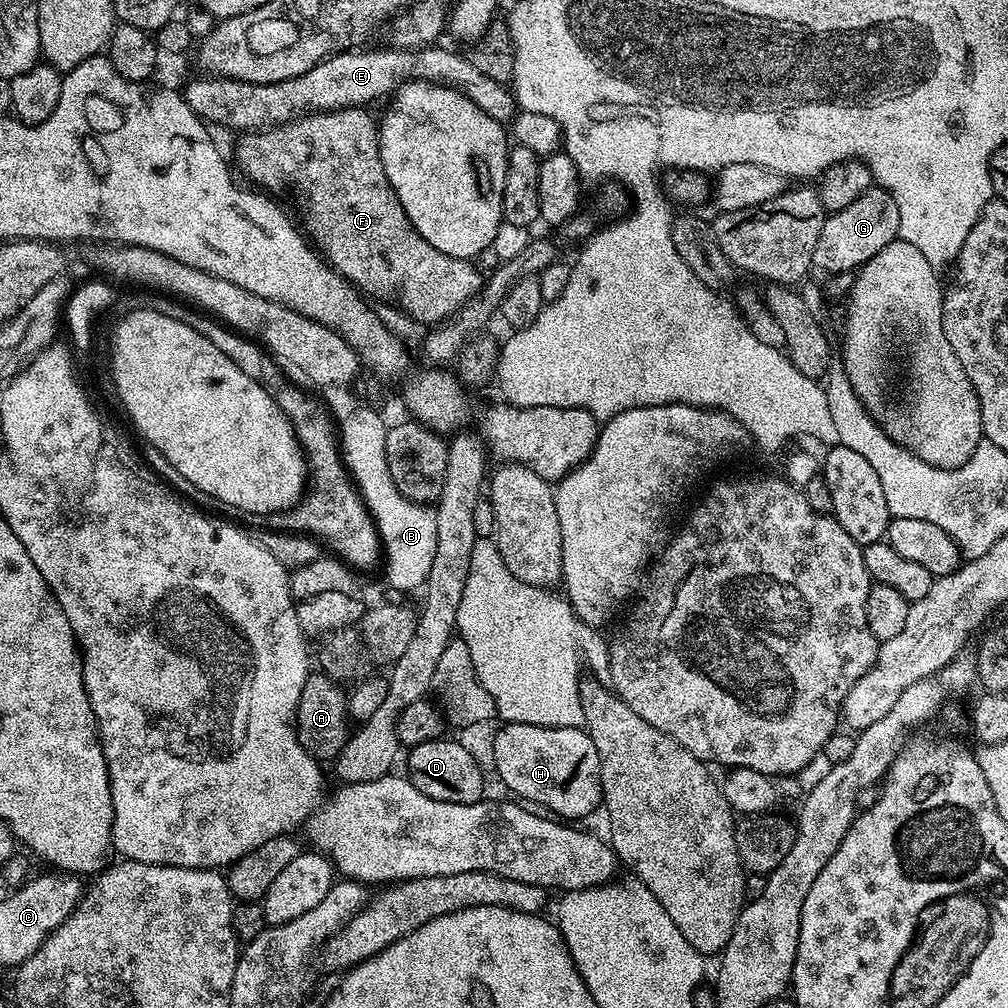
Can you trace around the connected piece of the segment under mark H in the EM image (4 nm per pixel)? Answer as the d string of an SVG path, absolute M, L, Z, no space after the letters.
M510 723L500 727L504 728L498 729L492 740L492 760L496 763L496 772L500 775L501 782L513 792L513 797L541 809L549 808L553 817L564 822L580 822L583 816L588 816L596 807L601 807L604 791L600 785L598 750L594 750L594 742L583 727L551 728Z

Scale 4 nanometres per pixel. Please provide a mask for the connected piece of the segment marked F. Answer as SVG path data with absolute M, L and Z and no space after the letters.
M367 107L335 108L333 112L310 112L307 116L300 117L299 120L291 120L288 124L279 124L276 128L265 128L262 132L245 132L237 139L240 141L236 144L237 165L235 164L235 167L237 169L240 167L257 184L255 185L257 189L276 194L274 192L289 188L304 203L304 218L313 234L316 235L317 241L315 240L315 243L317 245L320 243L328 251L327 261L349 284L359 289L365 297L377 296L380 300L400 299L400 308L406 315L413 316L420 324L439 326L453 319L464 305L470 303L477 296L480 292L482 275L480 276L480 272L475 268L475 263L472 260L454 258L450 254L442 254L442 250L434 250L434 246L430 246L430 242L426 242L426 238L422 238L422 234L418 234L418 230L414 230L410 218L406 218L406 210L402 210L402 206L398 202L398 194L394 194L394 190L386 178L386 170L382 166L382 154L380 153L378 120L375 115L372 117L368 112L371 111Z

